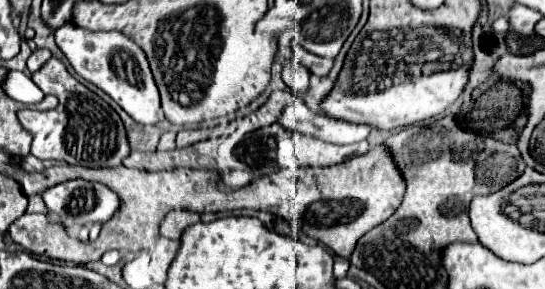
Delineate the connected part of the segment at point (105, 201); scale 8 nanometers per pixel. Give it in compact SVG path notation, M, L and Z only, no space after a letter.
M83 179L65 181L65 183L59 183L51 189L47 189L43 193L43 201L45 201L45 205L51 213L59 215L59 223L65 229L69 229L73 225L83 227L83 225L93 225L93 223L105 223L105 221L111 219L111 215L121 205L119 197L109 187L105 187L101 183L89 183L89 181L83 181Z

